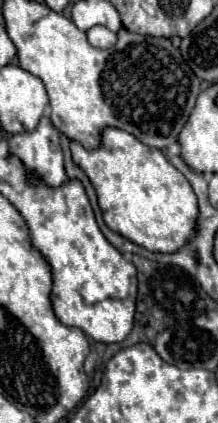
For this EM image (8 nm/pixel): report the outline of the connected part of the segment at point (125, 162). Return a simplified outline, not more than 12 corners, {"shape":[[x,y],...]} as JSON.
{"shape":[[106,128],[72,142],[106,226],[172,254],[198,198],[160,150]]}

